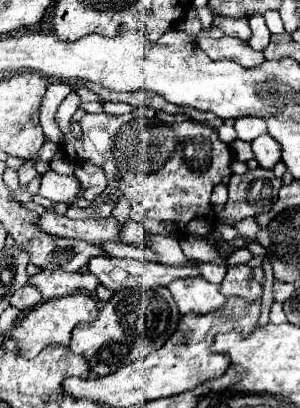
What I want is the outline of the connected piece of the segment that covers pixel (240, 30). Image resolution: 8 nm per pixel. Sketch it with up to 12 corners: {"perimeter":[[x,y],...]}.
{"perimeter":[[219,24],[223,34],[241,38],[251,38],[251,28],[247,24]]}

